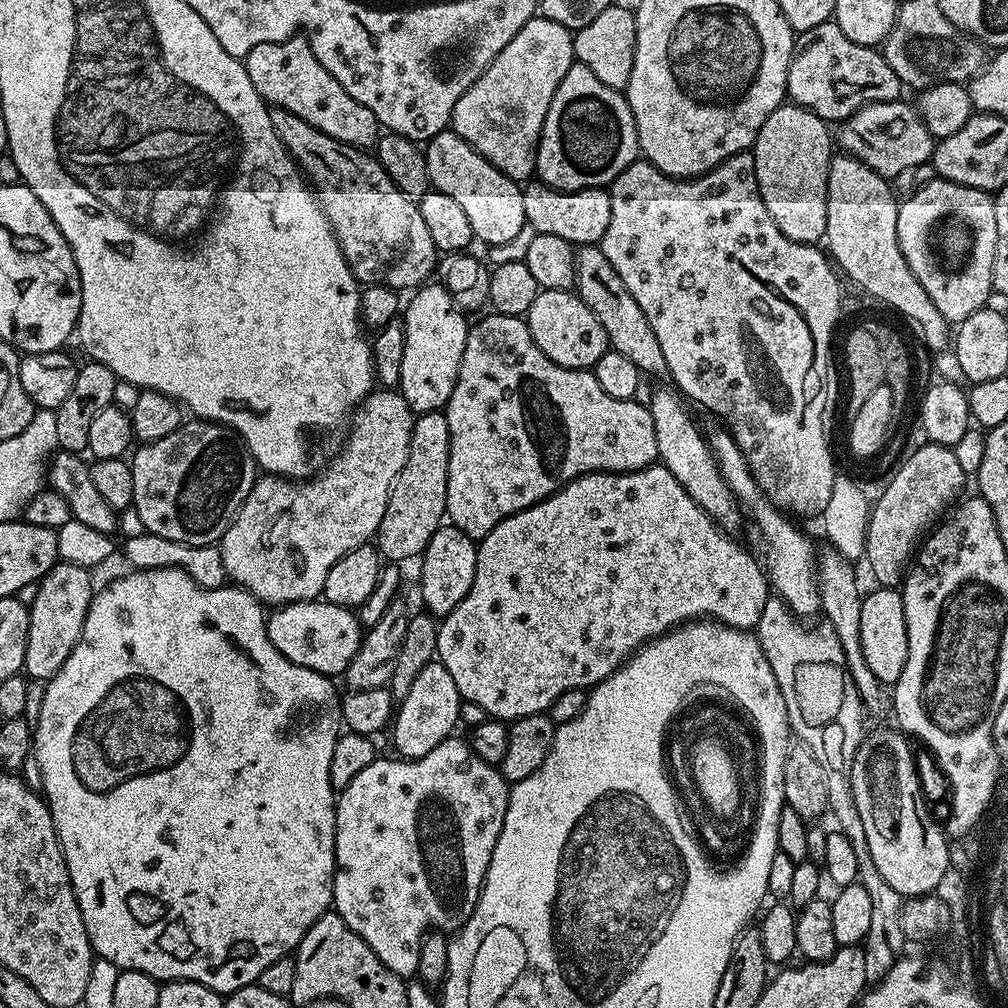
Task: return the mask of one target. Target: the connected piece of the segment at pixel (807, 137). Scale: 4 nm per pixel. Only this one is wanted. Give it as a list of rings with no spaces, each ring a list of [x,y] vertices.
[[[785,102],[779,104],[762,122],[762,130],[758,130],[758,138],[750,151],[754,158],[754,170],[758,178],[758,190],[762,194],[762,202],[766,202],[766,210],[770,210],[770,218],[774,218],[774,226],[786,234],[794,242],[819,245],[826,234],[826,202],[828,201],[828,171],[834,155],[834,136],[828,133],[829,125],[818,114],[806,110],[802,106]]]

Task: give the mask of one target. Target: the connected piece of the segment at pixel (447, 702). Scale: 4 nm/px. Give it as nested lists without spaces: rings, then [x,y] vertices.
[[[432,659],[423,666],[409,694],[399,701],[390,725],[395,755],[405,760],[417,760],[430,754],[430,750],[434,750],[434,746],[443,740],[449,739],[460,724],[461,699],[458,686],[454,686],[454,677],[450,675],[450,670],[446,670],[446,666],[440,664],[439,659]]]

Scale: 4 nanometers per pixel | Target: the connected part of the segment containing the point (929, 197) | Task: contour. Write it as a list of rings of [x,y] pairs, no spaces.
[[[939,178],[921,183],[919,187],[920,189],[905,204],[903,201],[898,207],[898,242],[900,243],[900,249],[914,274],[914,278],[918,278],[918,282],[922,282],[922,290],[926,290],[926,294],[930,294],[930,302],[934,302],[934,306],[938,306],[938,311],[942,313],[942,318],[946,318],[949,325],[959,326],[966,318],[970,318],[970,314],[974,314],[979,308],[985,307],[989,303],[988,296],[991,297],[993,295],[990,273],[994,263],[994,245],[996,245],[994,202],[992,201],[992,196],[987,192],[977,188],[967,188],[961,184],[955,184],[949,180],[941,180]]]

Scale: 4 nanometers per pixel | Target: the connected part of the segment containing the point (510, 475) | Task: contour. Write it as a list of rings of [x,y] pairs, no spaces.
[[[491,315],[482,317],[477,324],[475,321],[469,327],[466,350],[462,350],[462,366],[458,370],[456,385],[446,405],[446,415],[450,426],[450,462],[446,474],[446,516],[455,528],[462,530],[471,540],[477,542],[483,540],[486,534],[490,534],[490,530],[494,530],[498,522],[542,502],[548,496],[553,496],[559,488],[566,487],[578,476],[584,476],[588,472],[637,472],[657,463],[658,460],[658,438],[654,434],[654,418],[650,414],[647,403],[639,399],[610,398],[610,394],[606,394],[606,390],[598,386],[595,371],[558,366],[558,362],[546,358],[546,354],[542,354],[542,350],[530,334],[527,319],[519,316]]]

